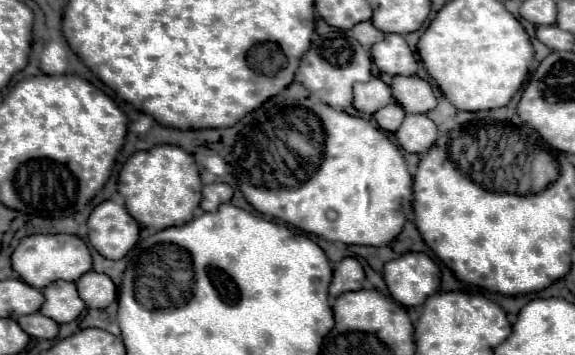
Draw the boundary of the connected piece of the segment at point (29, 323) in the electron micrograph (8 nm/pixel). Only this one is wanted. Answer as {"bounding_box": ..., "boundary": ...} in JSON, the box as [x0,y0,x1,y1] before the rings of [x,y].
{"bounding_box":[17,313,59,339],"boundary":[[[41,313],[23,315],[17,319],[17,323],[23,327],[23,331],[35,339],[55,339],[59,333],[59,323],[53,319],[47,319]]]}

